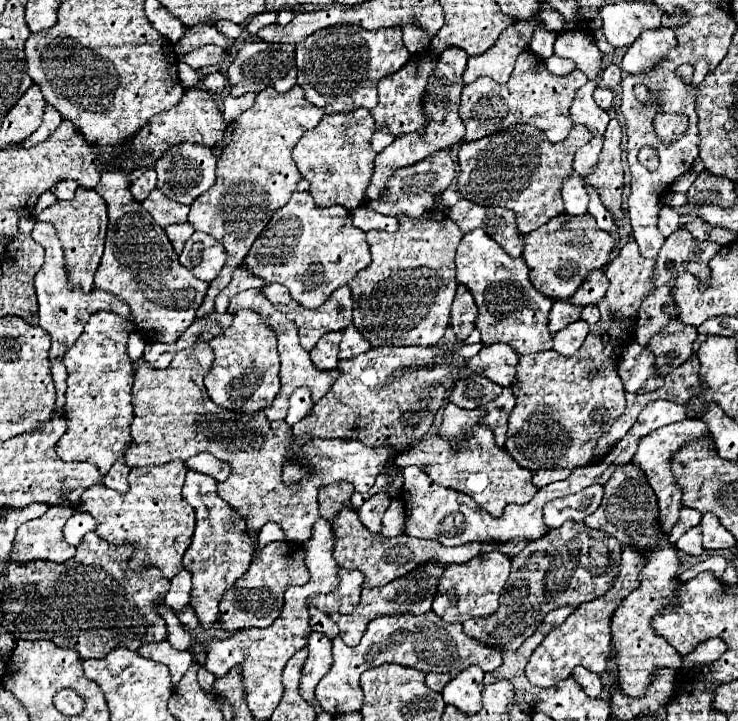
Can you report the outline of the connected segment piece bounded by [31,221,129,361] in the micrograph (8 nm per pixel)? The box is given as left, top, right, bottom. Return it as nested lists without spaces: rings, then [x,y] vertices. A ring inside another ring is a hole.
[[[37,221],[31,233],[32,238],[41,243],[45,250],[45,263],[39,269],[39,273],[35,275],[35,289],[37,289],[37,301],[39,301],[39,325],[51,335],[53,343],[51,343],[51,351],[49,351],[49,359],[51,361],[59,361],[65,357],[65,353],[75,345],[75,341],[79,339],[79,335],[83,333],[83,327],[87,323],[87,319],[97,313],[97,311],[113,311],[121,317],[129,315],[129,307],[123,301],[117,301],[113,295],[107,295],[105,291],[93,289],[89,295],[79,291],[79,289],[71,289],[67,285],[65,279],[65,265],[63,265],[63,251],[61,251],[61,243],[55,235],[55,227],[48,222]]]

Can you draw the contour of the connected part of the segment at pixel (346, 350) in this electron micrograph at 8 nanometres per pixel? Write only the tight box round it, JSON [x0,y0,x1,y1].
[339,325,371,361]

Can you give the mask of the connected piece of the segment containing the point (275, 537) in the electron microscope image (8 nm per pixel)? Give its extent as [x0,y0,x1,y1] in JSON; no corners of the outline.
[253,523,283,559]

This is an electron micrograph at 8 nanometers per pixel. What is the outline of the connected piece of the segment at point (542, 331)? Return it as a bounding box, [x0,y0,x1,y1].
[455,229,553,355]

